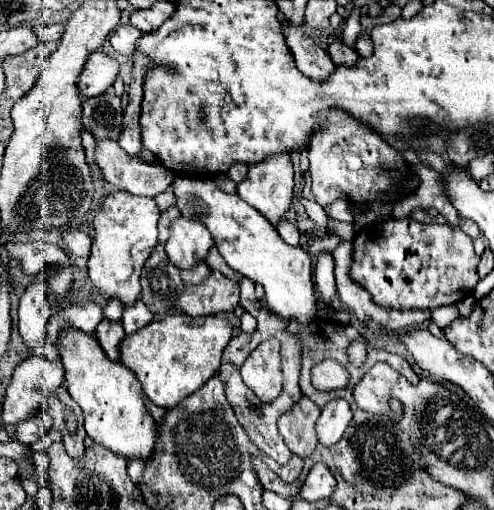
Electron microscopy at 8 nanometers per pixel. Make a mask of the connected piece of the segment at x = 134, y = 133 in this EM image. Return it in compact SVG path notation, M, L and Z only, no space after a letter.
M136 55L134 59L134 73L132 73L132 83L130 83L130 101L128 101L128 109L124 111L124 129L118 137L118 145L130 153L130 155L138 155L138 151L142 149L142 141L140 141L140 101L142 101L142 83L144 83L144 73L146 69L152 65L150 59Z

